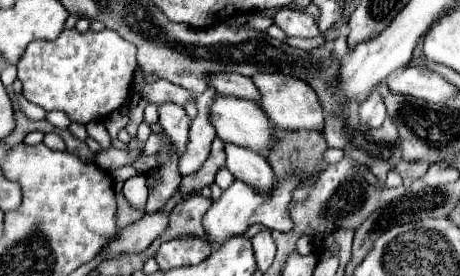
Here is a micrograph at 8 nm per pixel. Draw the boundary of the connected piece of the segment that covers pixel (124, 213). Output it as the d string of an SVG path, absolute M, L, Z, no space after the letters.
M118 193L116 197L118 197L118 215L116 215L116 225L118 225L118 233L120 233L120 229L124 229L126 225L130 225L134 219L140 219L140 217L144 215L144 211L134 211L134 209L130 209L130 205L128 205L128 201L124 199L122 193Z

